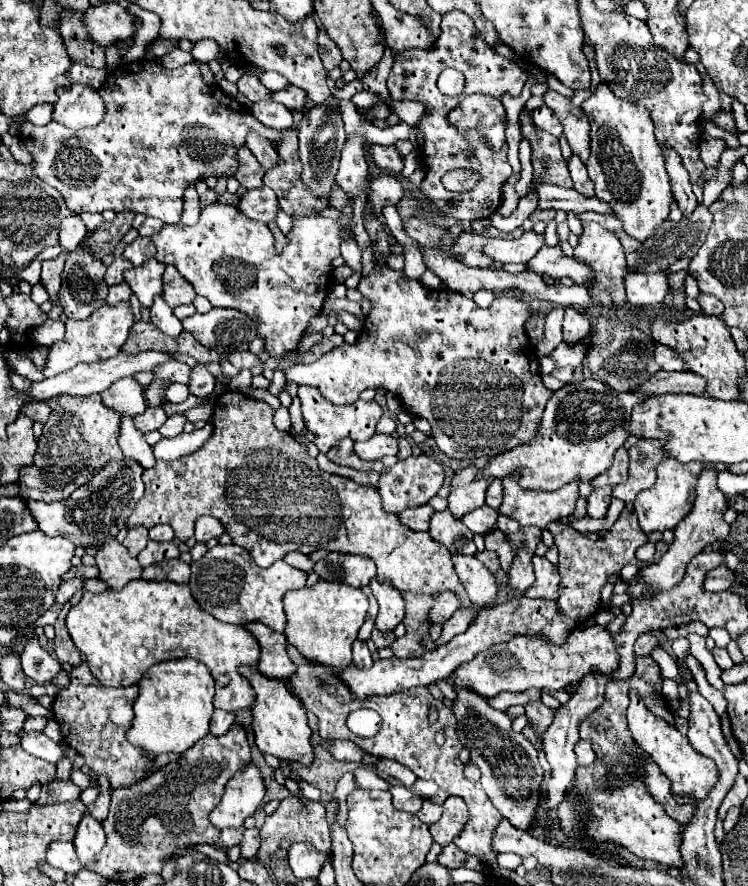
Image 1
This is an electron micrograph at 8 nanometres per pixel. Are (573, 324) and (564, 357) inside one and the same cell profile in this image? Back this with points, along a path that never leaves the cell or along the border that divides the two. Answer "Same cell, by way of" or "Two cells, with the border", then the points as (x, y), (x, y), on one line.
Two cells, with the border (562, 343), (565, 343), (568, 349), (573, 349), (583, 340), (588, 338)

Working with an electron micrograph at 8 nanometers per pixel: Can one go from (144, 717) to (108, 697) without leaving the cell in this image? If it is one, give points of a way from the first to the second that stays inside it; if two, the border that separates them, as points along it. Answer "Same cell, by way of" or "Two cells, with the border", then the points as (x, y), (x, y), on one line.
Two cells, with the border (138, 684), (140, 690), (139, 697), (135, 700), (133, 706), (134, 718), (129, 728), (127, 728), (125, 736), (131, 744), (141, 748), (145, 753)

